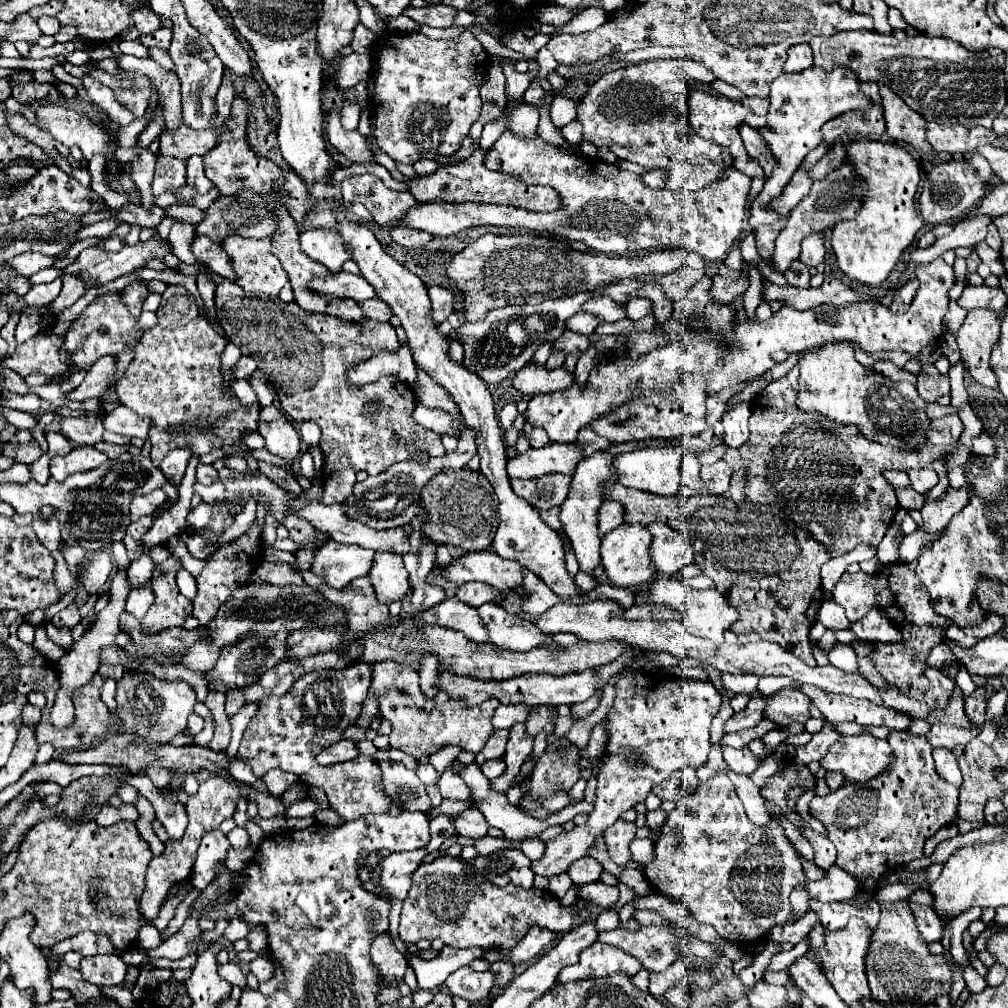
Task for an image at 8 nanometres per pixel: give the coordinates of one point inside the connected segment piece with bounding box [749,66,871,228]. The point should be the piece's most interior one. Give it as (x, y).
(801, 103)

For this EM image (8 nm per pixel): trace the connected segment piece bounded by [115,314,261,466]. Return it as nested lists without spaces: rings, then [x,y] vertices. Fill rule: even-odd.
[[[199,314],[195,320],[185,324],[183,328],[161,328],[155,326],[153,330],[145,332],[135,346],[135,358],[131,360],[127,372],[123,378],[117,382],[117,396],[119,402],[133,412],[141,416],[149,416],[153,420],[153,428],[149,434],[149,440],[153,442],[151,448],[151,462],[159,466],[159,462],[167,456],[169,450],[177,446],[189,446],[197,454],[207,454],[213,448],[223,448],[231,446],[235,442],[241,442],[241,434],[245,430],[255,430],[257,428],[257,418],[259,418],[259,406],[245,408],[237,398],[223,398],[223,380],[219,374],[219,358],[225,348],[227,340],[211,330],[207,322],[203,322],[203,316]]]

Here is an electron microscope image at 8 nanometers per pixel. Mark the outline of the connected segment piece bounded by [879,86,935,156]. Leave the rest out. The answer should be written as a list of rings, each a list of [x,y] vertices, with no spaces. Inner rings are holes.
[[[879,86],[879,92],[883,96],[883,110],[885,110],[883,116],[887,122],[887,136],[893,142],[911,144],[915,150],[933,156],[935,150],[927,142],[925,118],[919,112],[911,110],[897,94],[887,90],[887,86]]]

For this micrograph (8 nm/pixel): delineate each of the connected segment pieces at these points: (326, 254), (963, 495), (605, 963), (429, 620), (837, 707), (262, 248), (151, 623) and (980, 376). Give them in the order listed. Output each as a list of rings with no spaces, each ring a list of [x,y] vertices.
[[[313,228],[301,232],[301,250],[311,260],[323,264],[333,274],[341,272],[343,264],[351,260],[351,250],[345,250],[341,236],[325,228]]]
[[[949,486],[941,500],[925,500],[925,506],[921,508],[921,514],[923,514],[923,526],[921,528],[929,534],[943,530],[951,522],[951,518],[967,506],[969,490],[971,490],[969,486],[963,486],[957,490],[953,490]]]
[[[595,942],[583,954],[579,954],[579,962],[573,966],[565,966],[559,976],[557,984],[569,984],[577,980],[587,978],[601,978],[611,976],[615,972],[623,972],[629,978],[633,978],[641,970],[641,962],[629,954],[623,954],[621,950],[615,950],[615,946],[607,946],[601,942]]]
[[[447,598],[427,610],[415,610],[411,618],[417,630],[425,626],[443,626],[459,630],[475,642],[487,642],[487,634],[483,630],[483,622],[479,622],[477,610],[457,598]]]
[[[803,686],[811,702],[823,712],[829,722],[857,722],[863,726],[887,726],[891,730],[907,730],[911,726],[911,716],[887,706],[877,706],[869,700],[857,700],[853,696],[823,692],[815,686]]]
[[[229,236],[225,238],[223,248],[231,254],[237,284],[247,294],[277,296],[287,284],[287,272],[271,254],[271,238],[247,240],[241,236]]]
[[[169,556],[165,562],[153,568],[151,588],[155,602],[141,620],[143,634],[159,634],[161,630],[175,626],[183,628],[185,618],[191,616],[193,602],[187,600],[175,584],[175,576],[181,568],[183,564],[175,556]]]
[[[973,310],[967,314],[963,326],[955,332],[955,340],[961,352],[961,362],[967,372],[985,388],[997,388],[995,374],[989,358],[999,340],[999,314],[987,314],[987,310]]]

